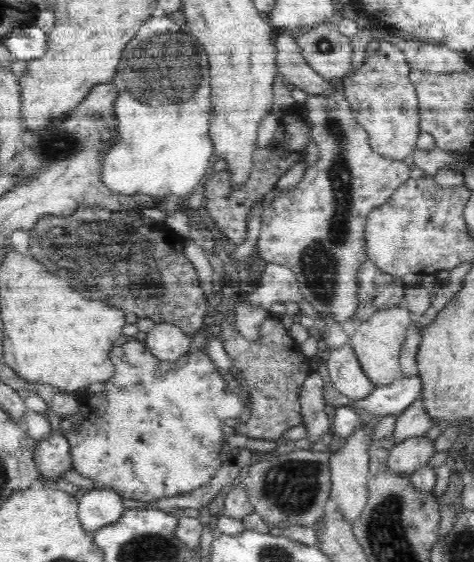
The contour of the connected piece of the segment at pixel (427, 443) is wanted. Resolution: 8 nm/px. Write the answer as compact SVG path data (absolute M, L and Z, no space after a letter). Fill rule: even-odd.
M425 434L412 436L390 450L386 464L390 472L411 474L426 465L435 452L434 441Z

